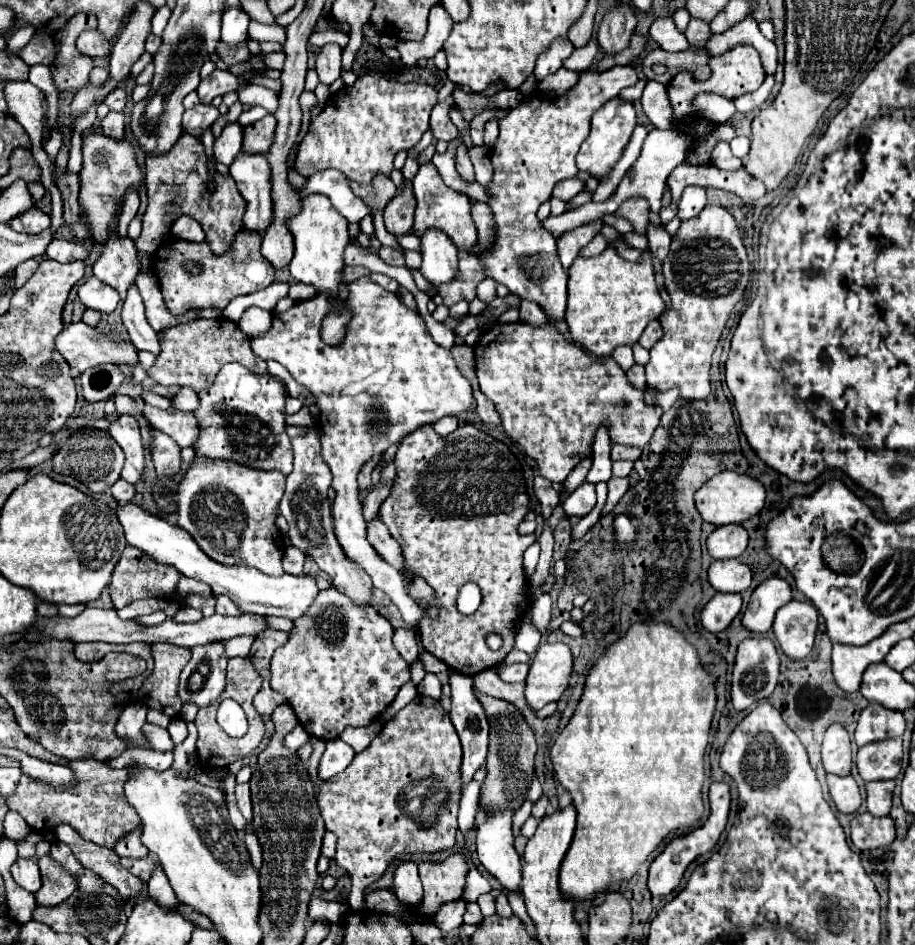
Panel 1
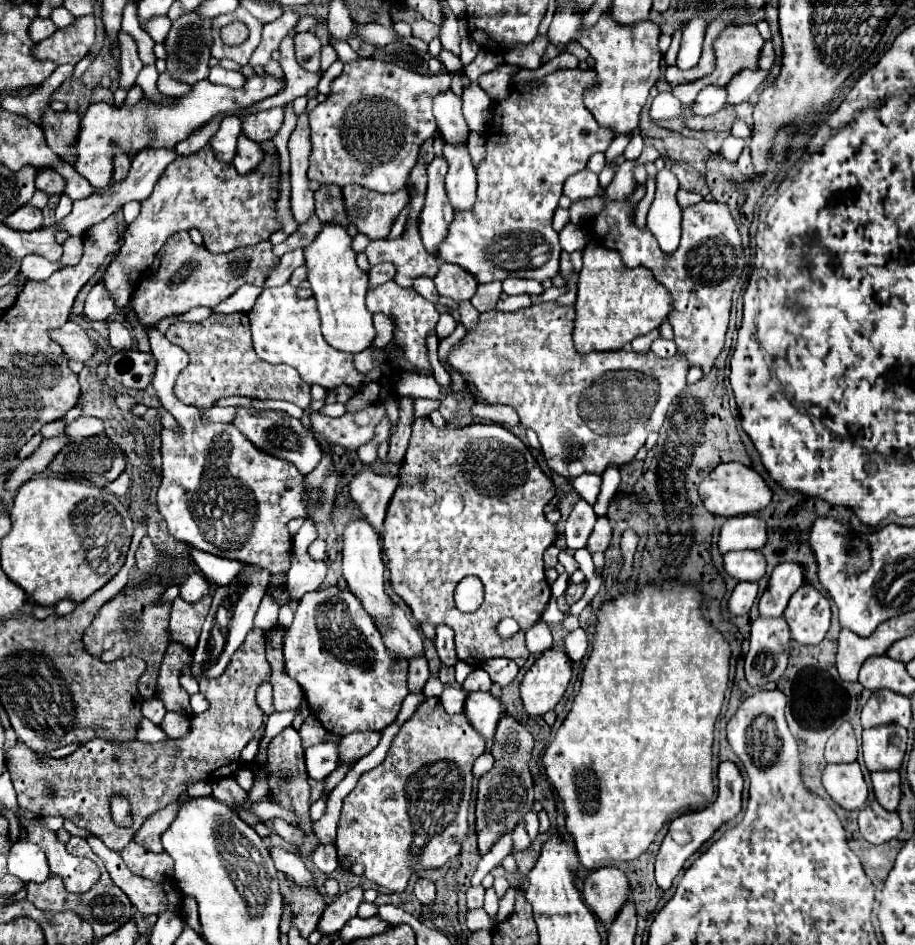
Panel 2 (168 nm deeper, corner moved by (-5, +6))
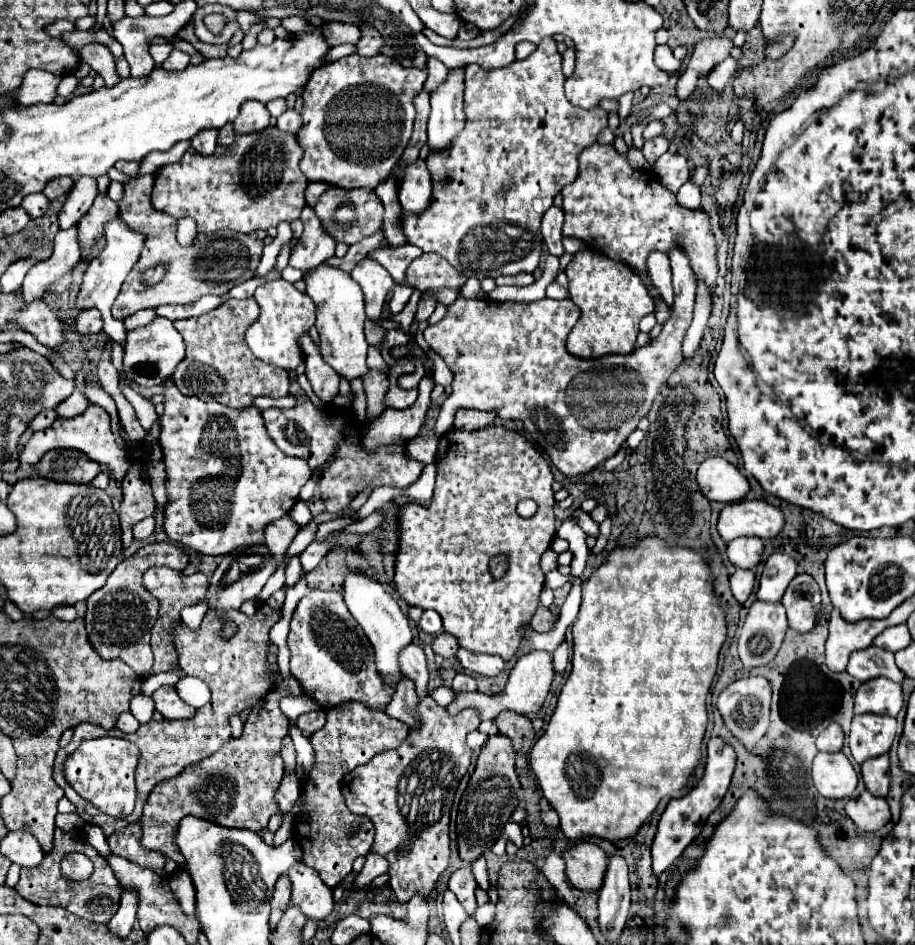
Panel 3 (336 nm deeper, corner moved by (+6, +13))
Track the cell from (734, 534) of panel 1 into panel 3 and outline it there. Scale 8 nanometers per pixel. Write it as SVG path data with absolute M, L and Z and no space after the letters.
M754 499L754 501L738 501L730 503L720 511L718 517L718 533L728 543L738 537L760 537L770 539L780 533L784 525L784 517L778 507Z

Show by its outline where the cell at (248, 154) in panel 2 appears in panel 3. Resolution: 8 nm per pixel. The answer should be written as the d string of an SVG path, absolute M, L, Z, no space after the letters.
M226 123L226 125L224 125L220 131L218 131L218 145L228 147L228 145L234 141L234 137L236 137L236 133L234 133L232 123Z

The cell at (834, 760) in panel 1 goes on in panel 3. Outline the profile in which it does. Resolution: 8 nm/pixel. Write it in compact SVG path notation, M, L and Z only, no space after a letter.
M832 723L828 725L816 739L816 747L818 751L828 751L828 753L836 753L836 751L842 751L842 745L844 745L844 733L842 733L842 727L838 723Z

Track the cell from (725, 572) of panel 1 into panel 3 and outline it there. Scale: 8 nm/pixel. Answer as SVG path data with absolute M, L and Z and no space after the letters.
M738 537L726 545L726 555L736 569L754 569L760 563L764 541L758 537Z

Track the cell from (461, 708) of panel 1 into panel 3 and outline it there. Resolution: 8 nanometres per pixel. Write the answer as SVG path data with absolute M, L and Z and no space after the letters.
M424 611L424 615L422 615L422 619L420 619L418 625L428 635L440 635L444 631L442 619L440 619L440 615L436 611Z

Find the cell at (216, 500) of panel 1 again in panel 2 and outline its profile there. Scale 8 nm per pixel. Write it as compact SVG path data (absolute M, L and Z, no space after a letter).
M157 330L149 332L149 344L151 344L153 356L157 358L157 372L153 378L153 388L163 408L169 414L173 414L179 426L177 430L161 430L163 480L157 492L157 506L159 506L161 516L167 522L171 536L187 546L193 546L197 550L203 550L203 552L209 552L221 558L231 558L243 564L269 568L273 576L287 572L291 566L291 548L293 548L291 536L287 530L287 522L293 518L307 516L305 474L295 470L295 466L289 460L275 458L255 448L235 424L205 422L203 412L199 408L183 404L173 394L173 386L175 386L177 374L189 364L189 354L183 348L171 344Z

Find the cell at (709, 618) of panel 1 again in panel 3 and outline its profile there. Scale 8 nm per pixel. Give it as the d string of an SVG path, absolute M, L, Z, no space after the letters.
M736 569L730 575L730 591L740 605L748 599L748 595L752 593L752 587L754 587L754 571Z

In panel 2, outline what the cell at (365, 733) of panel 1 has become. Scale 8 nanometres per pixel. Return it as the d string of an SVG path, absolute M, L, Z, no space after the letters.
M371 732L371 734L347 734L341 738L339 742L339 766L343 764L353 764L359 758L367 756L381 740L379 732Z

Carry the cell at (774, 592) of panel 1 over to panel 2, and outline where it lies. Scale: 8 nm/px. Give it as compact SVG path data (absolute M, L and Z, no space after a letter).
M795 562L779 564L773 570L769 586L759 600L761 616L783 616L789 598L801 586L803 586L803 568Z

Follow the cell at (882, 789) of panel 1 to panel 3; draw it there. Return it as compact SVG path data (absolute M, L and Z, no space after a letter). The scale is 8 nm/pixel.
M880 755L876 759L868 759L862 765L862 779L866 783L866 789L876 795L876 797L886 797L888 787L890 787L890 777L888 777L888 755Z

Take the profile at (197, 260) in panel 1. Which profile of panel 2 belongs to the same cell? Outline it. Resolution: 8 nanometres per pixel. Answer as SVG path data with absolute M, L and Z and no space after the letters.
M177 232L159 250L151 268L145 270L131 302L121 310L121 316L127 318L129 310L133 310L141 326L153 326L167 316L183 314L195 306L215 308L243 284L263 286L267 274L279 264L279 258L271 252L271 246L271 242L259 242L255 246L237 248L227 254L211 254L203 246L197 248L191 242L189 232Z

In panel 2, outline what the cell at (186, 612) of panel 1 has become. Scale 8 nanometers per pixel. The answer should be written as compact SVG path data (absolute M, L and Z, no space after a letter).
M177 596L173 600L173 608L171 608L171 626L169 626L171 634L169 634L169 638L187 650L193 650L197 646L201 626L203 626L209 606L211 606L211 596L201 598L195 604L189 604L181 596Z

